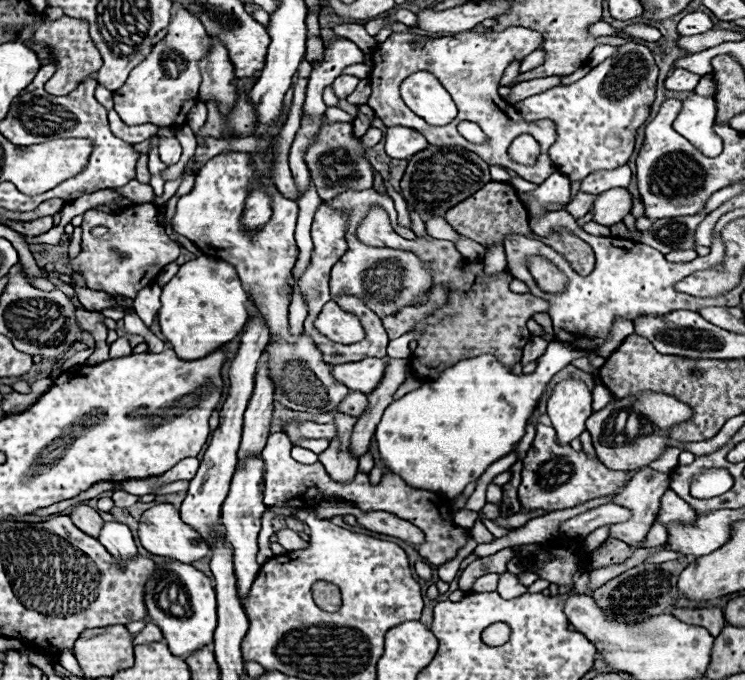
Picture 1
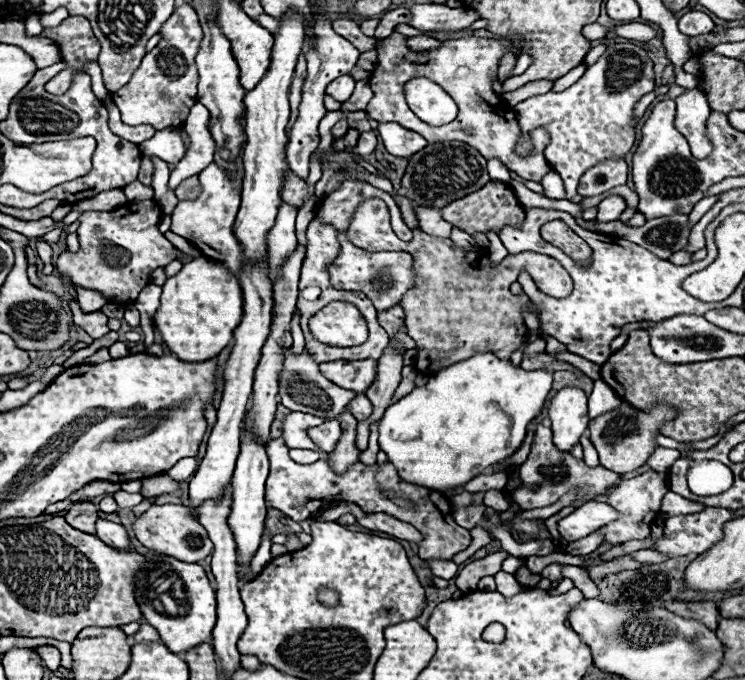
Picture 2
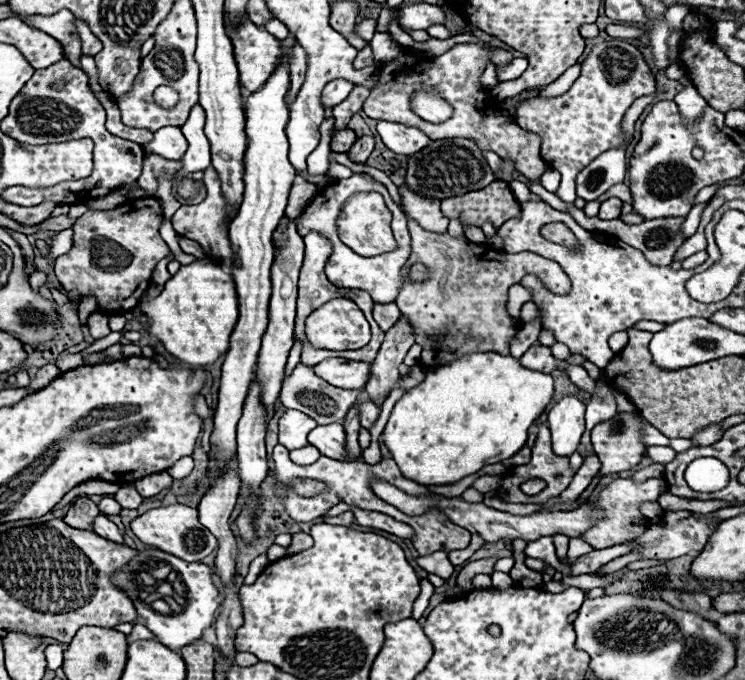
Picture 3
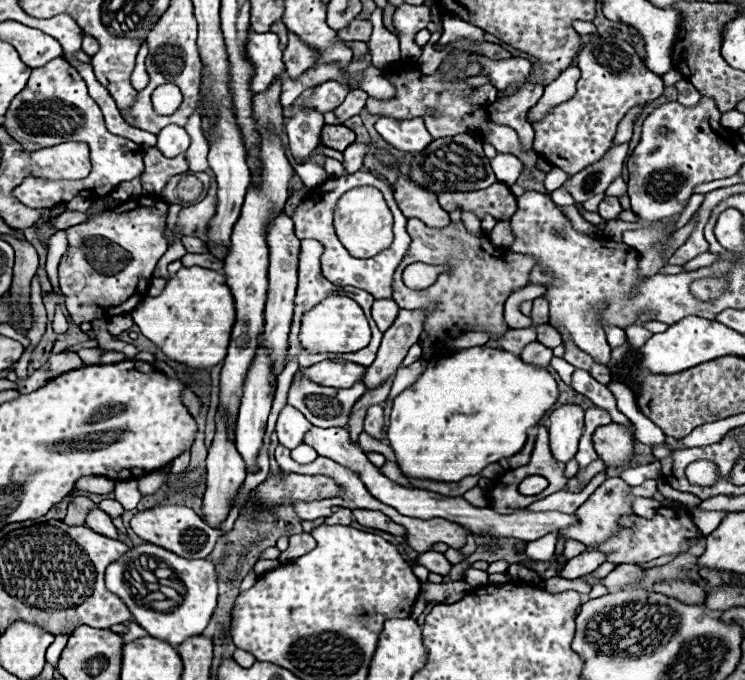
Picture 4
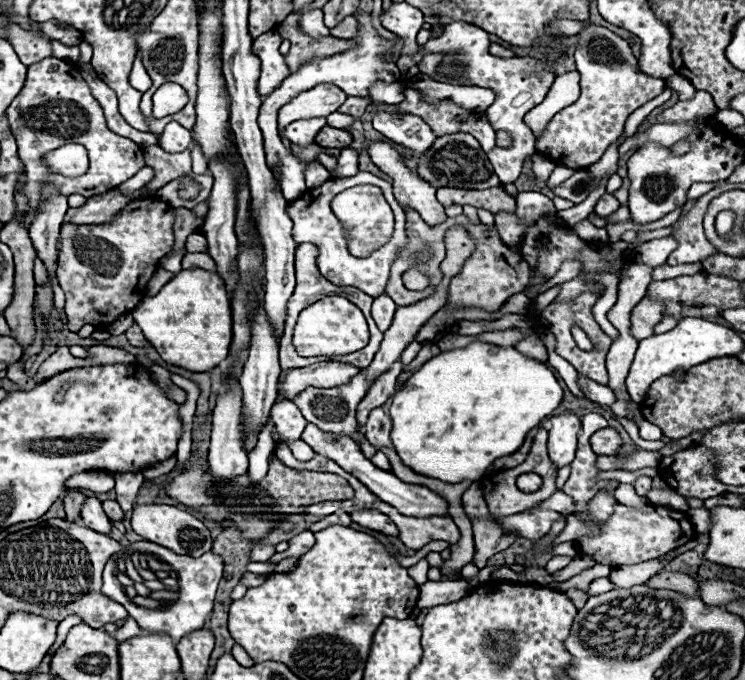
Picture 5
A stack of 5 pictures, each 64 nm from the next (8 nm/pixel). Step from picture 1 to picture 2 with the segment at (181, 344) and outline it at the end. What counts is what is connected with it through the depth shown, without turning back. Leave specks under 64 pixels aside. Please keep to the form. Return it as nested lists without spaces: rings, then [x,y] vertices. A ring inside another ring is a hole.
[[[202,256],[202,258],[196,258],[192,262],[186,262],[176,276],[166,280],[164,292],[162,292],[162,298],[160,298],[160,308],[156,310],[152,320],[154,320],[156,330],[162,336],[164,344],[180,360],[184,360],[184,362],[206,362],[206,360],[212,360],[232,342],[234,328],[242,320],[242,290],[240,290],[240,282],[228,268],[224,268],[224,264],[220,264],[220,262],[212,260],[212,258]]]

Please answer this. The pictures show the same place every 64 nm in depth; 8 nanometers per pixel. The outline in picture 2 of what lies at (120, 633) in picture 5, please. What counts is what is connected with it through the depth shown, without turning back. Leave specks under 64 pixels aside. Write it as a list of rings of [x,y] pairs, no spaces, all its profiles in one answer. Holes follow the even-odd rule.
[[[142,624],[140,628],[138,628],[138,632],[132,636],[132,642],[156,642],[158,640],[158,632],[152,628],[152,626],[148,626],[148,624]]]

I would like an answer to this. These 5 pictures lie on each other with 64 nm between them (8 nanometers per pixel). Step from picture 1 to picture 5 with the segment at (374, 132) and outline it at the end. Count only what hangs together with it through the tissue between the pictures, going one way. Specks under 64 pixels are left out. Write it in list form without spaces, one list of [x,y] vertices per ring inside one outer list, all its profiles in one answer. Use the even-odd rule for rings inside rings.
[[[342,150],[338,156],[336,168],[330,172],[330,178],[348,178],[358,172],[358,152],[356,150]]]

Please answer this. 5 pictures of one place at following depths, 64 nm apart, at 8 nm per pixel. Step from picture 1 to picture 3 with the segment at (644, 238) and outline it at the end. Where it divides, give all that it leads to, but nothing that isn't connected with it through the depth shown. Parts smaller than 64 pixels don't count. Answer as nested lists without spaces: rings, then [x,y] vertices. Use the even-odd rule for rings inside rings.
[[[682,218],[644,220],[638,226],[628,226],[620,220],[602,222],[604,232],[618,236],[622,242],[642,250],[646,260],[654,266],[670,266],[676,248],[684,242],[680,236]]]

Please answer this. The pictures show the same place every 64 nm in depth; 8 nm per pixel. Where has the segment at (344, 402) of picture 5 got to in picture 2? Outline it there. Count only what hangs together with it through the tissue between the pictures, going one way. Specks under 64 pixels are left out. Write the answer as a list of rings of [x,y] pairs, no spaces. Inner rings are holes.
[[[290,348],[286,350],[286,362],[284,362],[284,368],[280,372],[280,394],[278,394],[278,402],[282,406],[286,406],[288,410],[312,414],[312,416],[318,416],[324,420],[334,420],[344,412],[346,404],[354,396],[356,396],[356,392],[344,390],[344,388],[332,384],[328,378],[320,376],[318,364],[312,362],[312,358],[306,352],[302,352],[300,356],[294,356]]]

